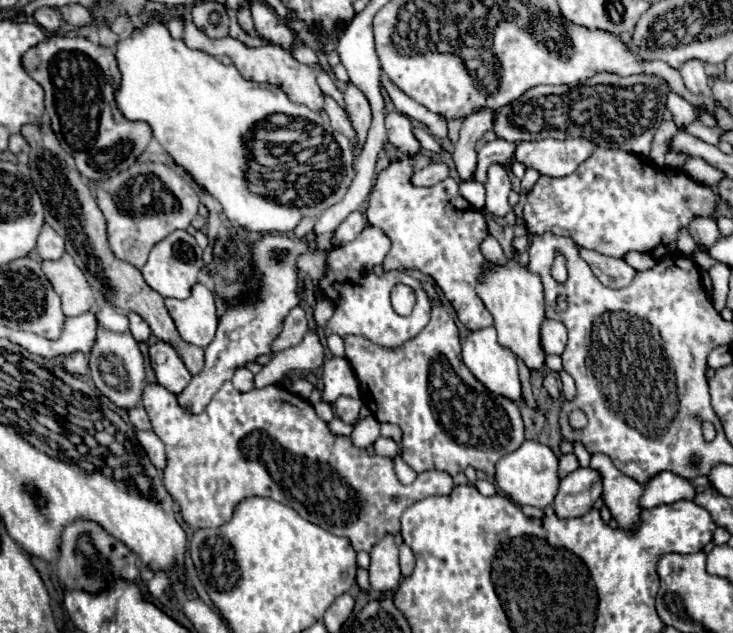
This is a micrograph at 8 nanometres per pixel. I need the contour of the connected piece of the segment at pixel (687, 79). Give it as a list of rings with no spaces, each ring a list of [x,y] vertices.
[[[688,60],[680,68],[680,76],[684,80],[684,86],[690,92],[704,92],[708,88],[708,76],[706,76],[704,64],[700,60]]]

